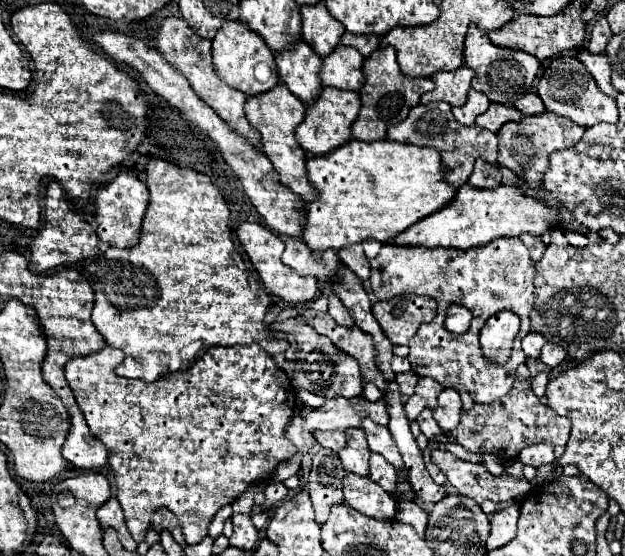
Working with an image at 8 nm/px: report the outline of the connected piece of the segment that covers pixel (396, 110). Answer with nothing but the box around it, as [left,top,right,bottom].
[351,46,433,142]

